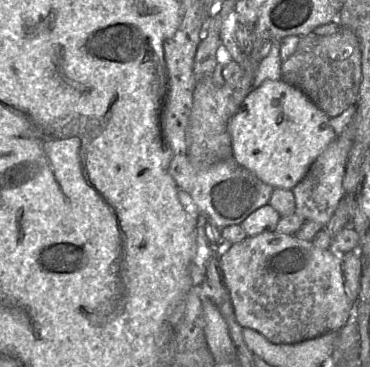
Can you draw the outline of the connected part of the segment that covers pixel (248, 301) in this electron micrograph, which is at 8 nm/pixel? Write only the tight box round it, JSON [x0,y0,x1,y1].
[220,231,354,344]

